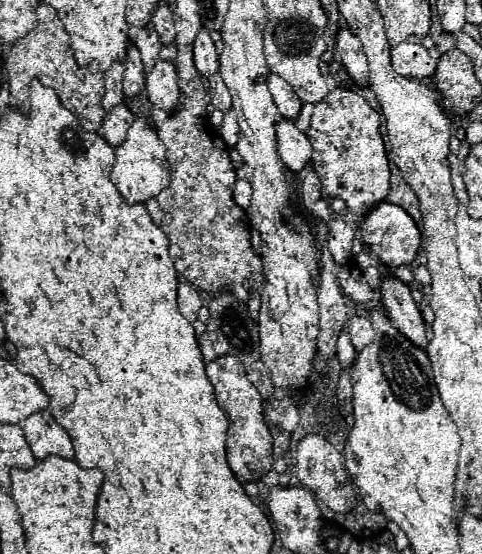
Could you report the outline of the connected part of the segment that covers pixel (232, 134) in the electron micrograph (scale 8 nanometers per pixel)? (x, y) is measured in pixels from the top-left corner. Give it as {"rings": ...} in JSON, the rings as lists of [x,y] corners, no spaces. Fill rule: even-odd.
{"rings":[[[230,109],[230,111],[226,111],[224,123],[222,123],[222,137],[228,141],[230,149],[234,149],[234,145],[236,145],[236,141],[238,141],[238,135],[240,135],[238,123],[236,123],[236,117],[234,117],[234,113],[232,113],[232,109]]]}

